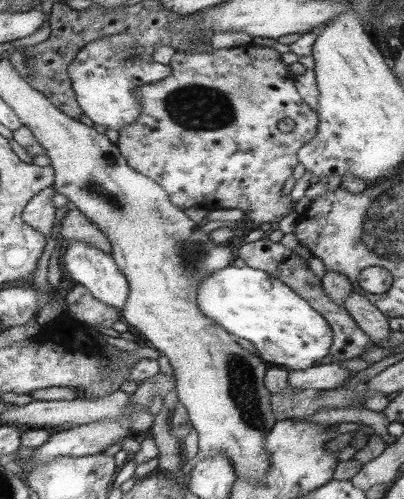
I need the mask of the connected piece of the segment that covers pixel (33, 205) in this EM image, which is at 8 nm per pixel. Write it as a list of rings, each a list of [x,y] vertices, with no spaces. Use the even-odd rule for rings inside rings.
[[[43,189],[39,191],[21,211],[19,219],[29,225],[31,229],[35,229],[37,233],[41,233],[47,241],[47,251],[43,251],[43,257],[35,269],[35,281],[33,281],[33,287],[37,291],[47,291],[47,283],[45,283],[45,277],[47,277],[47,259],[53,251],[53,247],[57,245],[55,237],[49,237],[51,235],[51,227],[53,227],[53,221],[55,221],[55,209],[57,207],[57,201],[53,201],[53,189]]]

